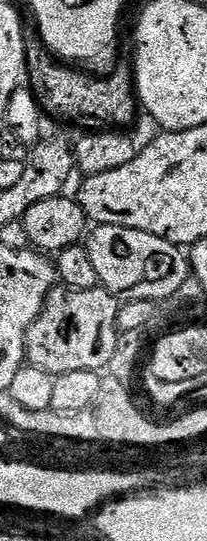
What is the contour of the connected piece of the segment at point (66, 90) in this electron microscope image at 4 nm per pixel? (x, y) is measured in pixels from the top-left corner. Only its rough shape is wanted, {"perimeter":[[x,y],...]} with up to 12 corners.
{"perimeter":[[29,44],[26,81],[41,110],[88,131],[135,119],[131,68],[91,77]]}

